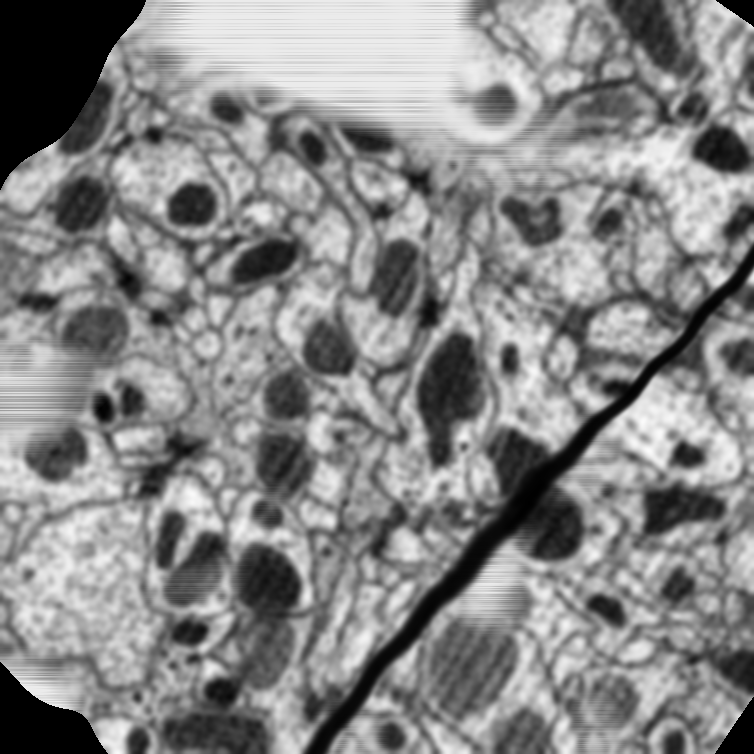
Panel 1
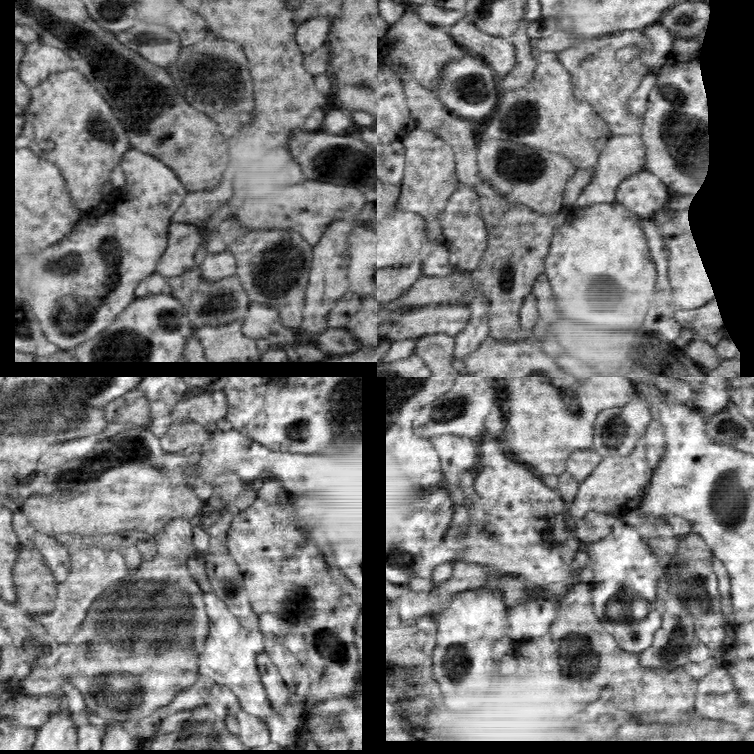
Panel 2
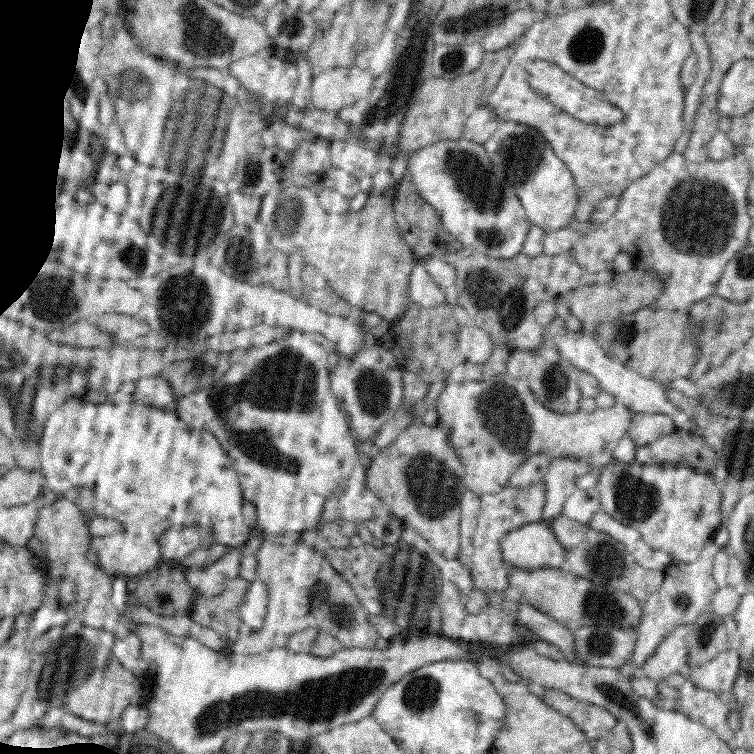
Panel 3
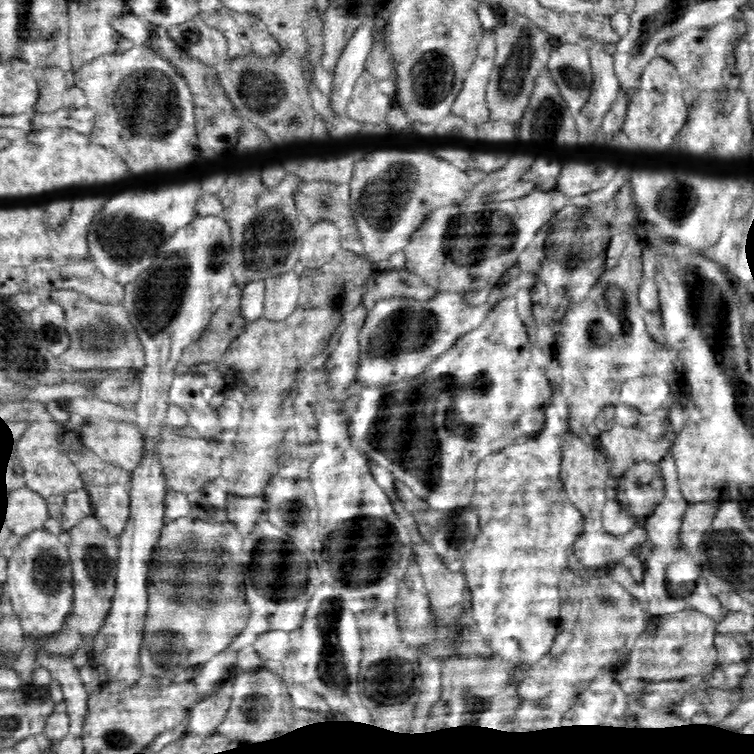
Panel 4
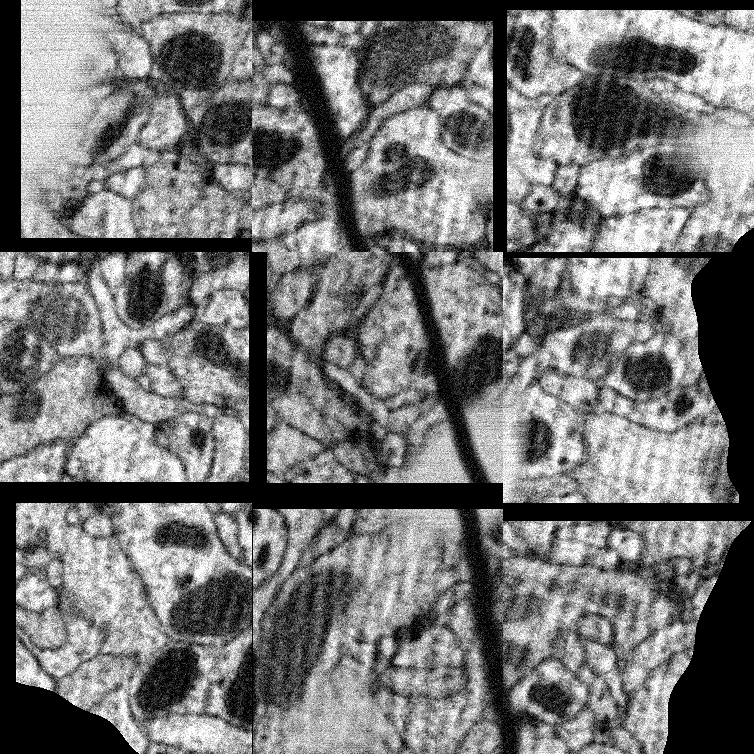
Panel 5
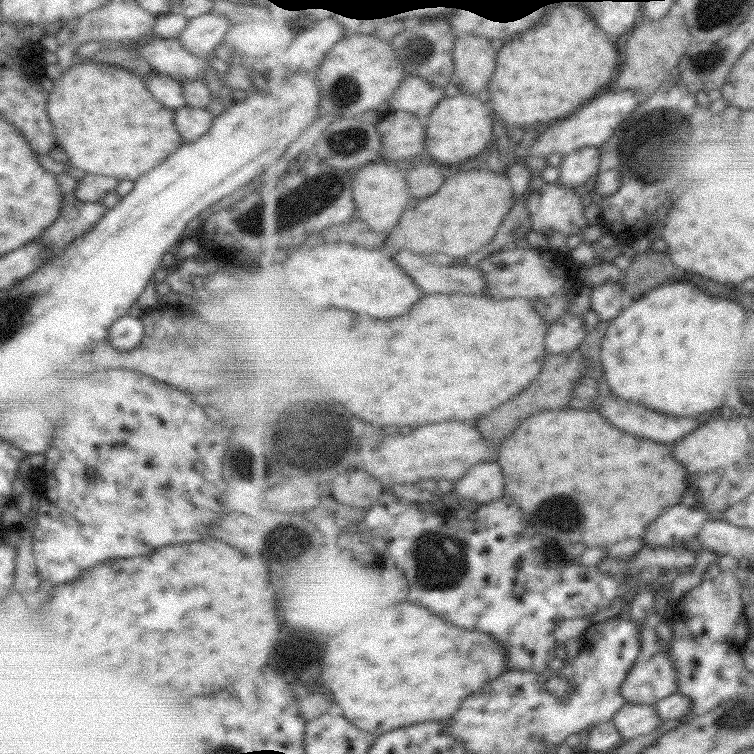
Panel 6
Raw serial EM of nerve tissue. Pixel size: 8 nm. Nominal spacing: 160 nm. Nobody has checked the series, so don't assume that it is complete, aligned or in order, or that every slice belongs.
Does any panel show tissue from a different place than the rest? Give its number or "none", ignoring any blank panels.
6

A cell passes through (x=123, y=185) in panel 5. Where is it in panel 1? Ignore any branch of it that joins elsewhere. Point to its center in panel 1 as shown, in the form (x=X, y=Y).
(x=241, y=177)

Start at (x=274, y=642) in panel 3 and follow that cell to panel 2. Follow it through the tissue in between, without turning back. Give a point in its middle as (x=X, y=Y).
(x=551, y=395)

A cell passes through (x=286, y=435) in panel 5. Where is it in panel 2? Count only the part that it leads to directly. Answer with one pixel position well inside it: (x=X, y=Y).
(x=230, y=352)

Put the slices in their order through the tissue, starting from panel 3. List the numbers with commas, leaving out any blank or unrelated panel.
3, 4, 1, 2, 5

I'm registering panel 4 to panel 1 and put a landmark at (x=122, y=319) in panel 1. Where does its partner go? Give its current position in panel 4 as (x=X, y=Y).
(x=292, y=92)

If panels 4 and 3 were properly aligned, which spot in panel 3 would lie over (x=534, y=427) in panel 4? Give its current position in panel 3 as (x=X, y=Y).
(x=251, y=501)

